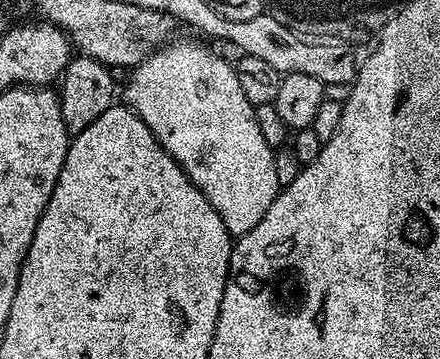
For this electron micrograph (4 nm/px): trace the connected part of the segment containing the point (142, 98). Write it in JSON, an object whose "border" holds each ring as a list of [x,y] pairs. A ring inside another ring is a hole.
{"border":[[[171,40],[162,46],[157,53],[133,66],[129,74],[130,82],[126,85],[125,104],[134,110],[134,114],[152,131],[152,135],[172,155],[172,159],[192,179],[192,183],[216,207],[216,215],[224,219],[231,238],[243,237],[264,215],[268,207],[277,199],[280,186],[276,179],[274,149],[264,143],[260,127],[254,125],[255,105],[244,99],[240,88],[238,70],[230,65],[218,53],[213,53],[201,40]]]}

